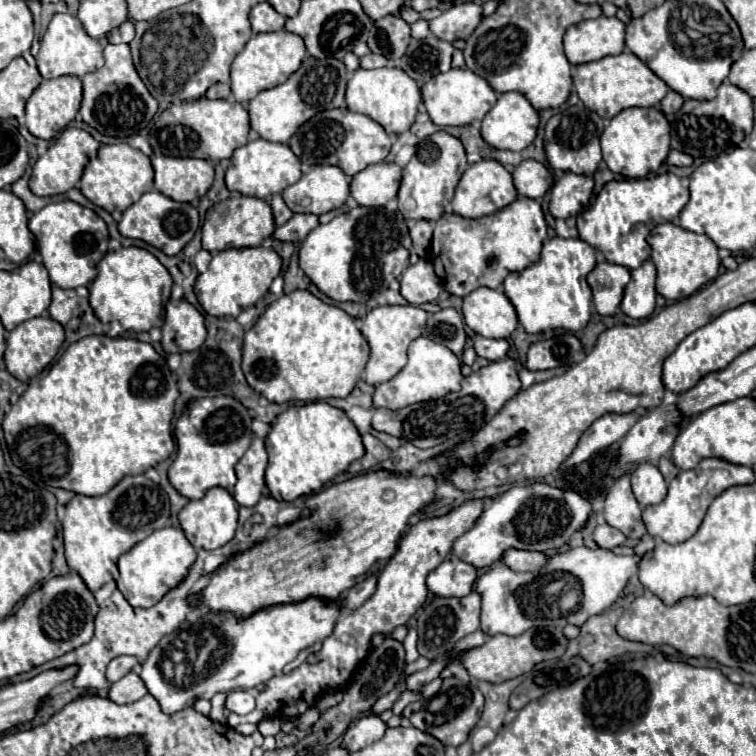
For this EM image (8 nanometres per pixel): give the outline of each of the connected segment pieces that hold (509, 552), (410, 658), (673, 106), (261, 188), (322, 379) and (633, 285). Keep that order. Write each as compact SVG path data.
M506 549L502 555L502 563L514 571L534 571L546 563L546 555L538 551L520 551L520 549Z
M413 628L408 629L408 634L403 641L403 646L406 650L406 663L414 662L419 658L419 653L417 651L417 631Z
M668 91L668 95L660 101L660 109L666 113L666 115L672 115L672 113L676 113L680 107L682 107L682 103L684 103L684 97L680 95L680 93L676 93L676 91Z
M266 139L248 141L244 147L236 149L230 167L226 169L226 185L230 191L238 191L242 195L252 195L266 199L270 195L282 193L288 185L298 181L300 177L300 161L294 157L292 149L286 143L272 143Z
M300 289L286 293L268 305L264 315L246 333L242 350L242 371L246 381L254 391L264 395L272 403L346 397L360 379L370 355L366 337L358 331L354 319L346 311L320 301L310 291Z
M650 259L632 271L630 283L624 289L624 297L620 303L622 311L628 317L646 319L652 315L654 305L656 305L654 303L654 299L656 299L654 281L656 281L656 267Z

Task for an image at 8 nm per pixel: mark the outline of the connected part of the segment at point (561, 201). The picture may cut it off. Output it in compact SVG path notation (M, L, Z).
M564 173L556 185L552 187L550 197L550 213L556 219L568 219L572 215L578 215L592 197L594 179L588 175L576 175L576 173Z

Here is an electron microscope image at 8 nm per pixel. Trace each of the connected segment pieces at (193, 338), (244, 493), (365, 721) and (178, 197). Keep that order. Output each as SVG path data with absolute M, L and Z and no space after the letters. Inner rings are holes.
M186 299L168 301L162 325L162 349L166 353L182 353L198 349L206 339L202 313Z
M254 437L250 449L244 453L244 457L236 465L238 483L234 489L234 499L238 505L254 507L258 503L264 489L266 465L268 465L268 455L264 449L264 439Z
M364 715L348 727L340 745L348 753L354 753L354 751L360 751L360 749L372 745L374 741L378 741L384 735L384 731L386 731L386 723L380 717Z
M152 155L152 167L156 171L154 187L174 201L192 203L206 195L214 181L214 169L206 159L180 159Z

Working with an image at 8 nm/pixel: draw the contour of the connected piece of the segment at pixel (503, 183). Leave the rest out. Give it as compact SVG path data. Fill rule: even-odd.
M466 152L466 156L468 167L464 171L452 199L452 207L454 207L456 215L472 217L472 219L492 215L500 209L504 209L506 205L510 205L518 197L518 193L514 189L514 183L512 183L512 175L498 161L484 159L478 152Z

